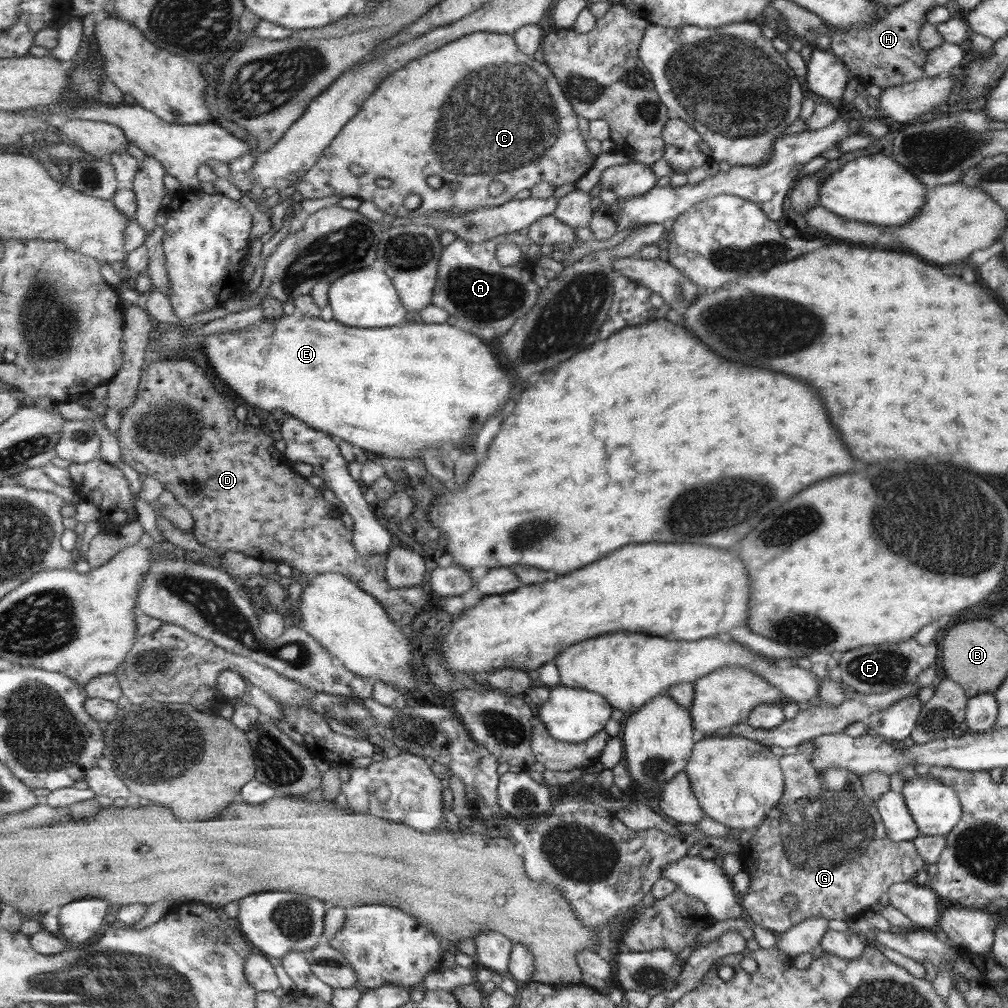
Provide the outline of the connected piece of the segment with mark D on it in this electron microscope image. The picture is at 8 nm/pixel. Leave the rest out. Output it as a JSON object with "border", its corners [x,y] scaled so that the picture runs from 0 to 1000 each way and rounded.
{"border":[[[153,356],[147,360],[142,368],[139,382],[137,385],[137,396],[135,400],[128,404],[120,413],[119,424],[117,427],[116,437],[118,438],[119,444],[119,456],[132,463],[134,467],[158,477],[163,484],[168,486],[176,495],[178,500],[187,504],[194,515],[194,521],[192,524],[192,531],[194,535],[203,542],[213,545],[219,550],[226,546],[240,548],[245,551],[251,551],[251,554],[259,555],[260,557],[272,557],[286,560],[291,563],[294,569],[298,569],[301,576],[309,575],[313,572],[318,571],[320,568],[336,568],[342,570],[344,573],[349,574],[360,585],[365,586],[366,589],[372,593],[376,593],[380,597],[381,602],[388,609],[389,616],[394,620],[400,621],[408,619],[408,615],[412,613],[413,609],[418,607],[420,599],[424,597],[424,589],[420,587],[420,583],[402,582],[394,583],[385,578],[384,565],[385,565],[385,551],[384,550],[371,550],[370,552],[358,552],[357,547],[353,545],[352,535],[350,534],[351,525],[346,526],[338,512],[340,509],[336,507],[336,504],[328,498],[324,498],[320,494],[320,490],[317,485],[313,484],[311,480],[307,480],[304,474],[299,471],[293,470],[288,456],[284,453],[284,450],[279,450],[273,442],[273,438],[276,435],[275,430],[271,430],[269,426],[265,426],[261,423],[249,423],[247,421],[237,417],[233,413],[233,405],[235,401],[231,397],[227,397],[224,393],[221,393],[221,389],[217,389],[211,381],[209,375],[205,375],[205,367],[194,363],[191,358],[187,357],[168,357],[164,358]]]}

